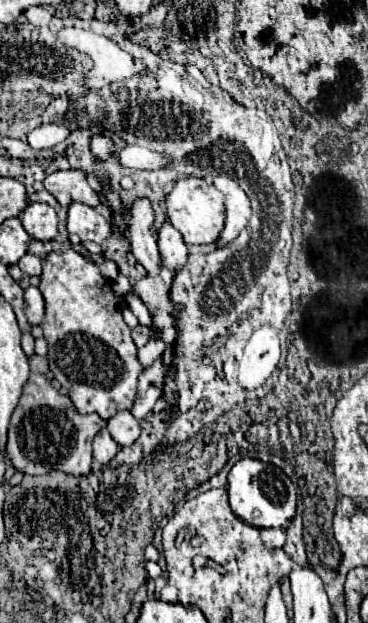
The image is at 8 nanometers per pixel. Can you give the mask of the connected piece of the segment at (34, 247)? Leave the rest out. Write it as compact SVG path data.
M31 240L29 242L29 254L35 254L35 256L39 256L39 258L43 258L47 252L51 252L53 250L53 244L51 242L39 242L39 240Z

